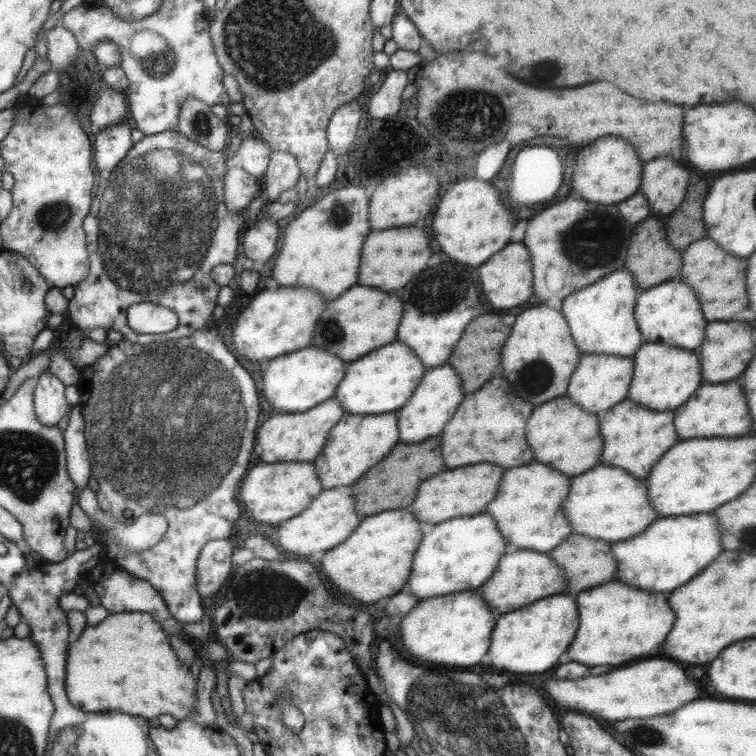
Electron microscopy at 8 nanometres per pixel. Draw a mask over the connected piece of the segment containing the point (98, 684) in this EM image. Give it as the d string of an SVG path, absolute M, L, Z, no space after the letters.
M148 612L109 613L94 626L86 625L78 637L71 637L66 664L66 692L76 708L86 712L126 712L142 718L170 714L178 721L188 719L194 712L197 682L177 654L172 650L163 626Z

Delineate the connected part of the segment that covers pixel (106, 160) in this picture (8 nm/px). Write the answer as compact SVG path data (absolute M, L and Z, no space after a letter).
M120 121L96 134L93 151L97 170L100 172L108 170L108 174L111 174L113 168L120 164L135 144L130 134L132 134L132 126L128 121Z

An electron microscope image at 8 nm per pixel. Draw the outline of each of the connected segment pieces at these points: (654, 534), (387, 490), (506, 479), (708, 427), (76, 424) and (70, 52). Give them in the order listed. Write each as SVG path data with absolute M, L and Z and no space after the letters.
M713 512L682 516L664 516L654 519L642 533L629 540L612 544L612 554L616 560L616 578L632 587L650 592L672 592L684 586L692 577L700 574L720 553L724 551L720 539L718 518Z
M440 436L430 438L422 444L398 441L382 461L370 468L349 488L356 500L356 512L370 516L376 512L406 508L416 498L416 490L420 482L442 470L446 468L444 468L444 460L440 454Z
M532 462L520 468L510 468L504 472L500 480L500 488L496 498L490 502L486 512L496 520L498 530L502 532L504 541L513 548L528 548L534 552L553 551L572 533L568 524L570 518L564 516L562 503L570 490L570 478L562 476L554 468L546 468L546 464Z
M728 382L728 384L704 384L696 389L695 394L682 406L674 410L676 418L676 432L680 438L736 438L744 436L750 426L750 412L746 404L746 396L742 392L742 386L738 382Z
M72 406L69 417L68 426L63 432L67 470L72 482L79 490L84 490L92 477L92 470L86 444L86 424L80 406Z
M57 24L44 37L48 42L47 58L53 69L60 70L69 67L80 50L74 33L64 25Z

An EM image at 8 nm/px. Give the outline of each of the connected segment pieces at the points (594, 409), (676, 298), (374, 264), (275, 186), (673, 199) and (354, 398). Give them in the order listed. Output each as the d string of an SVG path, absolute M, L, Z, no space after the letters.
M610 354L581 355L578 367L574 369L566 395L586 412L602 414L613 406L620 404L628 397L632 377L634 376L634 360L632 357L614 356Z
M680 278L658 284L640 292L634 314L644 341L670 344L676 348L697 351L704 342L707 320L700 310L700 301L694 290Z
M418 226L388 228L382 232L372 230L362 247L358 284L378 288L383 292L392 292L392 290L404 288L412 280L412 276L416 276L428 266L430 256L432 256L432 248L428 244L428 236Z
M274 151L262 179L263 192L268 201L276 201L280 193L290 187L295 187L300 178L300 165L294 155L284 151Z
M658 158L644 163L639 192L646 196L653 215L670 214L688 190L690 170L674 160Z
M396 340L350 362L334 397L345 413L374 415L397 412L408 403L426 369L408 344Z

